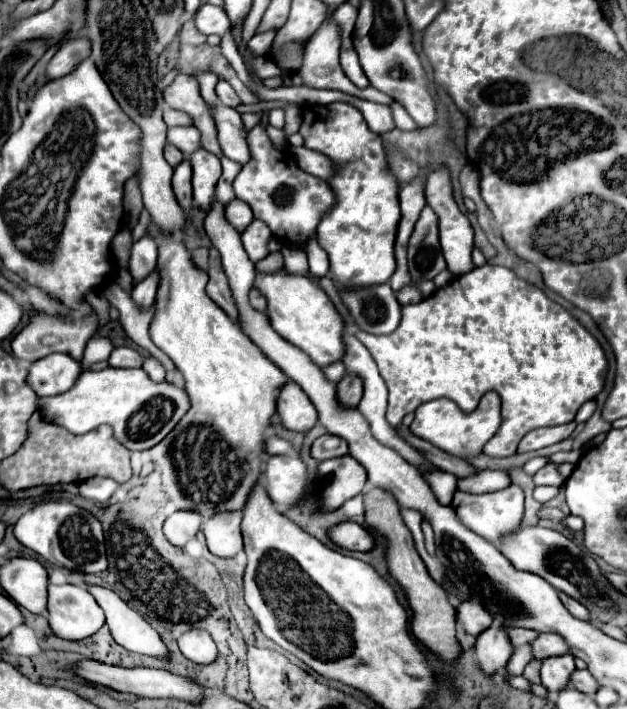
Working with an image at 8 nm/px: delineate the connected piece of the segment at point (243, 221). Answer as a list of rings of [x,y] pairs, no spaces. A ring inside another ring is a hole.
[[[234,198],[228,206],[226,206],[226,218],[232,222],[232,226],[240,232],[246,230],[246,226],[254,220],[252,212],[250,212],[250,206],[244,202],[244,200],[238,200]]]

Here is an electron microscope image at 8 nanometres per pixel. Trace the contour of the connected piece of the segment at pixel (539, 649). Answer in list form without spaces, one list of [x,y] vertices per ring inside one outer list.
[[[540,634],[532,642],[532,654],[536,660],[544,660],[550,656],[568,654],[568,650],[566,650],[566,642],[562,642],[562,638],[558,638],[558,634]]]

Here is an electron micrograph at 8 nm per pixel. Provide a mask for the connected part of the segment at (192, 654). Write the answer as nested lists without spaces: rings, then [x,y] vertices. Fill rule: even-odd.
[[[192,628],[188,632],[184,632],[178,638],[178,646],[180,652],[198,664],[210,664],[216,658],[216,644],[212,640],[212,636],[206,630],[200,628]]]

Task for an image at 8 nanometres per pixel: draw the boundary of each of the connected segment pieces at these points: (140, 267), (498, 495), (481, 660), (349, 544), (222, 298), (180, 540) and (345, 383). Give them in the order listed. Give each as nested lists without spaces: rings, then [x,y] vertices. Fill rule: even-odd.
[[[142,236],[138,242],[134,242],[128,266],[134,282],[144,280],[156,268],[156,254],[156,242],[152,238]]]
[[[510,484],[504,490],[488,492],[488,494],[466,494],[466,492],[456,490],[452,506],[458,512],[458,518],[470,530],[474,530],[478,536],[486,538],[488,542],[496,544],[502,536],[512,534],[520,526],[520,520],[522,520],[522,514],[524,514],[524,492],[518,484]]]
[[[490,626],[484,630],[474,644],[474,652],[478,658],[478,664],[484,674],[492,676],[498,670],[502,670],[512,654],[512,646],[506,638],[506,630],[502,626]]]
[[[340,522],[328,530],[328,538],[346,550],[360,550],[366,552],[372,548],[372,538],[364,526],[356,522]]]
[[[212,246],[210,248],[210,268],[208,268],[208,286],[206,286],[206,292],[208,296],[236,322],[240,322],[240,312],[238,312],[238,306],[234,302],[234,296],[230,292],[230,286],[228,286],[228,278],[222,270],[222,264],[220,264],[220,254],[218,250]]]
[[[178,510],[164,522],[164,534],[174,546],[184,546],[202,526],[202,516],[196,510]]]
[[[344,376],[338,384],[336,384],[336,400],[342,402],[344,408],[356,408],[358,402],[362,398],[362,382],[360,378],[354,376]]]

